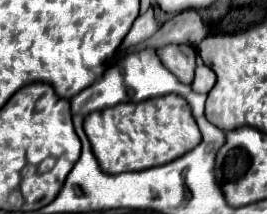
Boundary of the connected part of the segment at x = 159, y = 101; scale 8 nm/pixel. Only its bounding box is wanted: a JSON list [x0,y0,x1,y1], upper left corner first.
[85,94,201,174]

